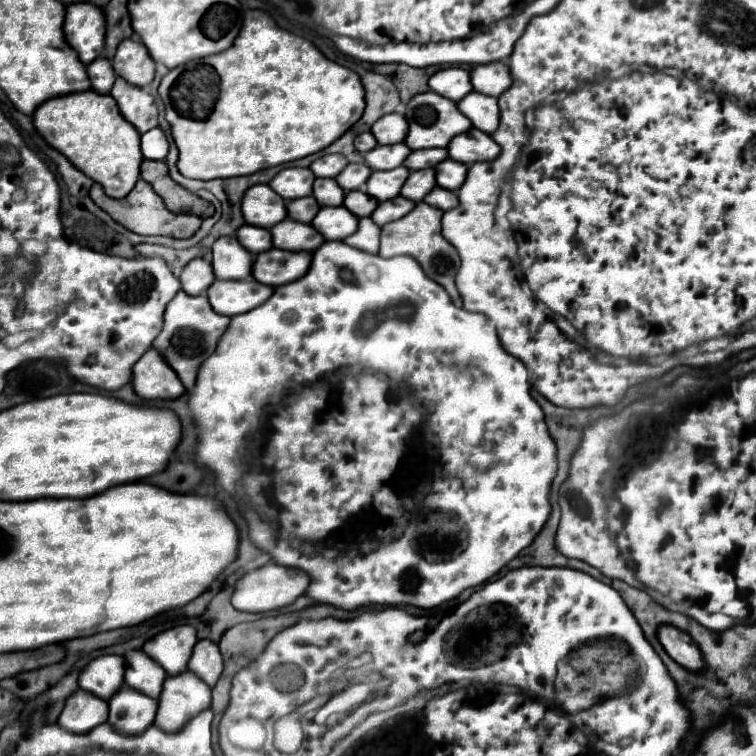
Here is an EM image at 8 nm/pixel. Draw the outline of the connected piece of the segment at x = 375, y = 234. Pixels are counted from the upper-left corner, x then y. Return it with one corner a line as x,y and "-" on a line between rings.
365,217
365,219
359,219
359,229
353,235
349,235
345,239
345,243
349,243
351,247
357,247
361,251
367,251
367,253
377,253
379,251
379,233
381,233
381,227
377,227
371,217

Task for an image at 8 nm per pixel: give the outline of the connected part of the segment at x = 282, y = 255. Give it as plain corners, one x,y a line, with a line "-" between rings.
269,249
261,255
257,255
253,263
253,277
259,283
279,287
283,283
293,283
309,271
313,253
305,251
281,251
281,249

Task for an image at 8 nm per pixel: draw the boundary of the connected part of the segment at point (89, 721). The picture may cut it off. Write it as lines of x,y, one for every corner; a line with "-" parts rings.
79,689
67,699
65,709
59,715
59,725
75,735
83,735
105,723
107,713
109,705
103,699
97,699
95,695

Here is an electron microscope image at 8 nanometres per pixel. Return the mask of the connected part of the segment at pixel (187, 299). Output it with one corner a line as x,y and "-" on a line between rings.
179,291
167,305
165,311
165,325
163,331
157,335
157,339
153,341
153,347
165,357
165,361
173,367
173,371
179,375
181,383
185,385
187,391
191,391
195,387
197,381
197,371
199,365
215,351
221,335
227,331
229,327
229,317
219,315
213,311
213,307
209,305
207,295
187,295
185,291

